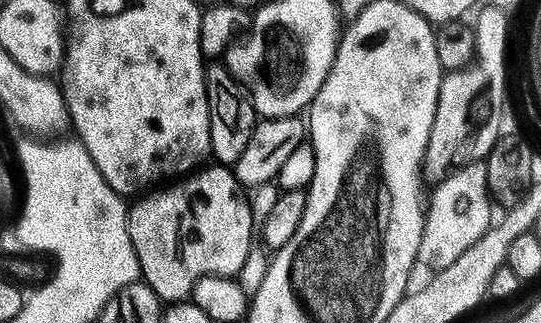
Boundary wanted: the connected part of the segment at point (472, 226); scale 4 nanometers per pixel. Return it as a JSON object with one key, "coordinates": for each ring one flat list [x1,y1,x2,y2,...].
{"coordinates":[[484,162,468,163,466,167,459,167,434,187,437,188,431,191,427,199,417,263,430,267,430,272,436,273,451,265,457,257,462,257,471,245,483,237,494,222,495,207,489,194]]}

